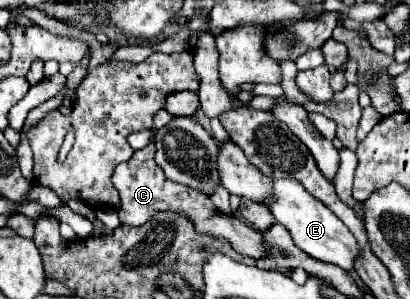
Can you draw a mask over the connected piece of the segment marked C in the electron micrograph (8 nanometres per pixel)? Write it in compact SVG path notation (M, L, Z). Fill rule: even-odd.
M153 142L141 150L135 150L131 160L116 166L113 173L113 185L119 190L119 198L121 198L121 204L117 208L121 224L143 226L157 212L175 212L179 216L187 216L199 234L209 234L213 238L225 238L231 244L231 248L243 256L251 256L255 260L263 256L263 246L261 246L263 236L259 230L247 226L237 214L225 214L217 210L211 198L203 194L201 190L195 190L187 184L179 184L179 182L165 178L161 166L157 166L155 162Z

